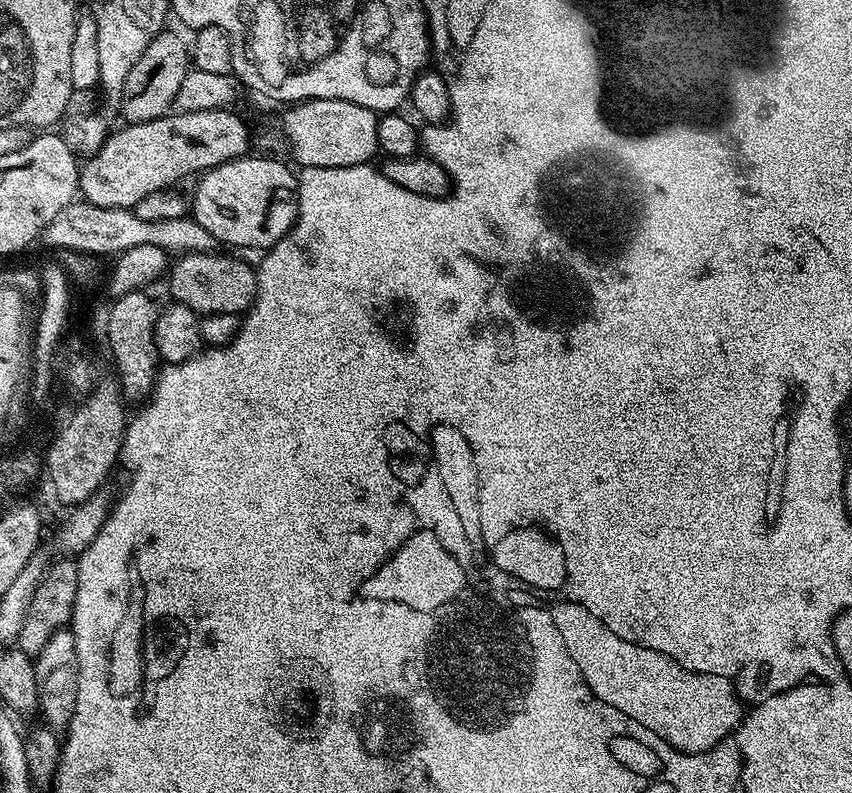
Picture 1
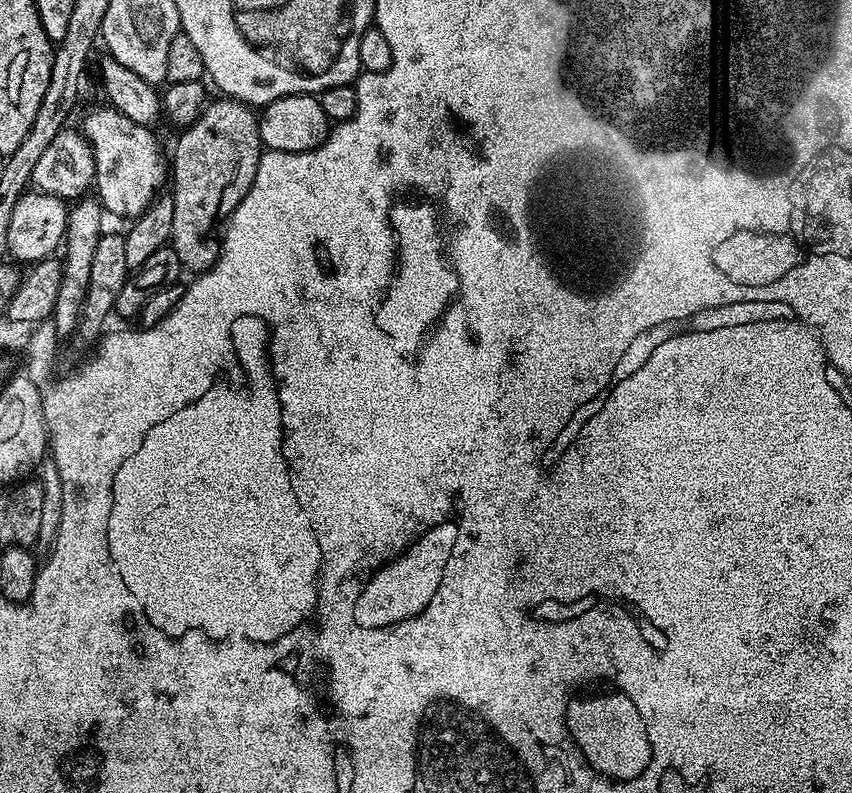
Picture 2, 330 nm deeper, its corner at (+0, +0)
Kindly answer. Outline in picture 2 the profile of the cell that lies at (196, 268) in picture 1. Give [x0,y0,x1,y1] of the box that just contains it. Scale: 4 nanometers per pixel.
[170,99,262,274]

